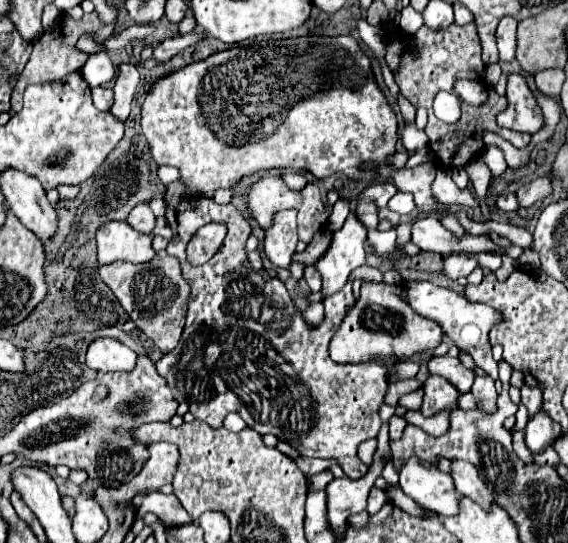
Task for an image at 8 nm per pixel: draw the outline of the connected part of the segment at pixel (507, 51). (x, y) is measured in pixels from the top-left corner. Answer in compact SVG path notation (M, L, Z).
M505 16L497 26L497 48L501 62L515 60L515 18Z

